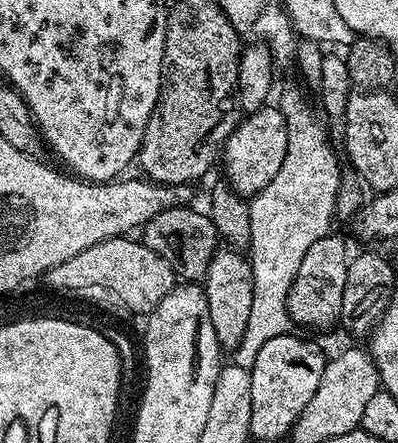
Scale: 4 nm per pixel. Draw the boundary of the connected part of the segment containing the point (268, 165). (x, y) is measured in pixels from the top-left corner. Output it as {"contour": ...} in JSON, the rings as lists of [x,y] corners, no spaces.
{"contour":[[[263,106],[257,111],[248,112],[229,135],[223,148],[224,178],[241,196],[258,195],[275,178],[275,173],[279,173],[283,157],[287,157],[287,121],[280,106]]]}

